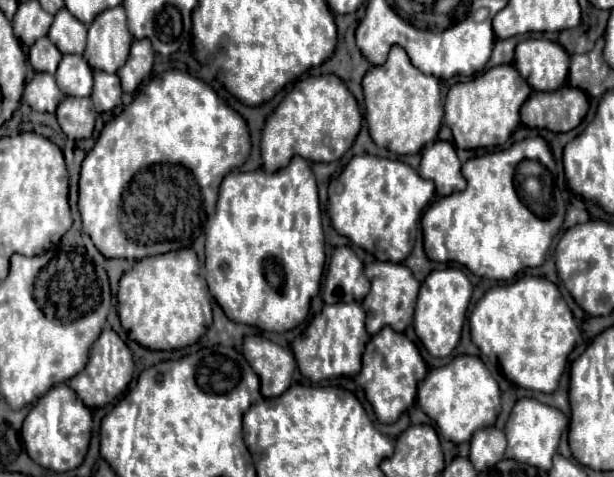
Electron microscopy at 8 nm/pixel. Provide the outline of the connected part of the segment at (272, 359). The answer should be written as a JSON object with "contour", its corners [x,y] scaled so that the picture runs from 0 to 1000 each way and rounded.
{"contour":[[[409,702],[399,706],[396,744],[425,795],[428,832],[454,832],[471,816],[480,778],[480,748],[474,736],[425,702]]]}

